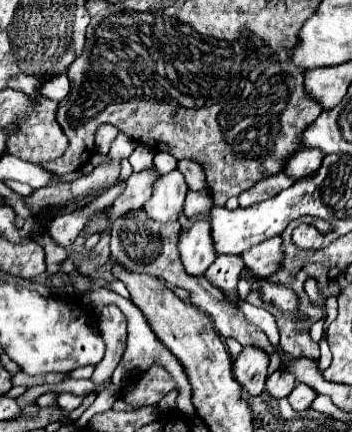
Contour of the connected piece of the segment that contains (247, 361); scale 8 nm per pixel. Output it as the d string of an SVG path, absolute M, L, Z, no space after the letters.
M245 347L233 363L233 375L249 395L261 395L265 389L269 357L255 347Z

